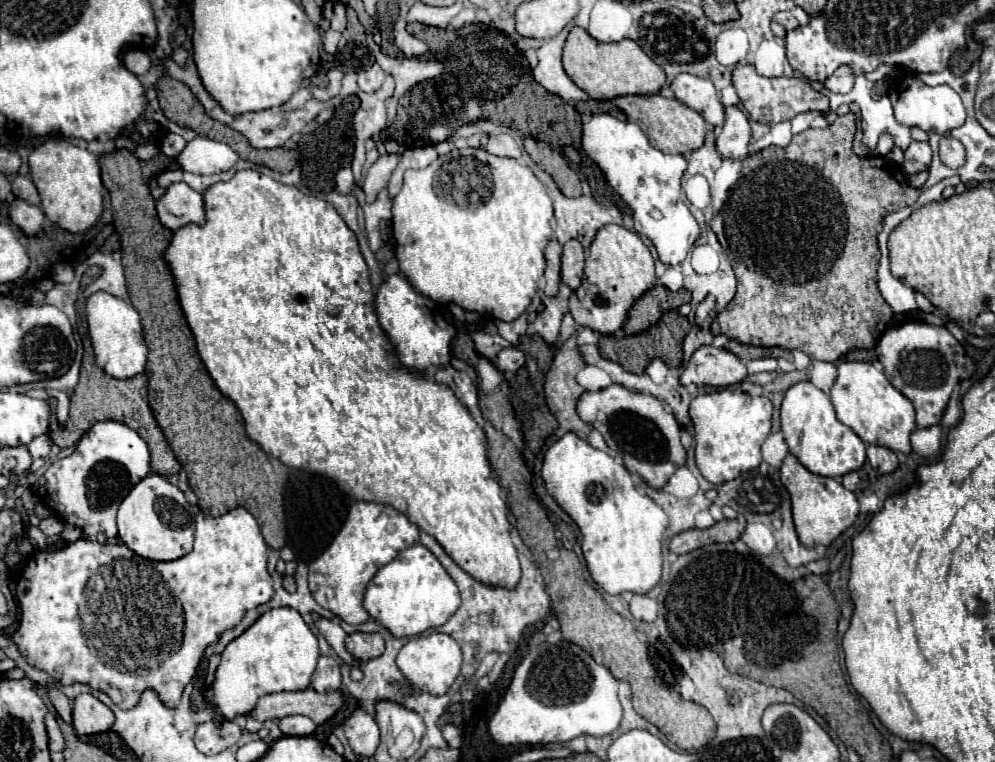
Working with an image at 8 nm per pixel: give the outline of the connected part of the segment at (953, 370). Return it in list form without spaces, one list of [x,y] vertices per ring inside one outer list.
[[[907,322],[887,330],[879,339],[876,350],[885,376],[913,402],[917,428],[939,424],[955,384],[971,378],[977,370],[977,362],[967,356],[961,342],[957,342],[945,326],[931,326],[925,322]]]

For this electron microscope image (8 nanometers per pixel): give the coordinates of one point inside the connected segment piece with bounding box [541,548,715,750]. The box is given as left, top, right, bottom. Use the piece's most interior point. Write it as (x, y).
(586, 620)

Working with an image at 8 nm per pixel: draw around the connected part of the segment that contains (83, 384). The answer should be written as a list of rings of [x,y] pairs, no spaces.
[[[87,350],[83,356],[83,366],[81,366],[81,378],[79,378],[79,386],[73,394],[73,402],[71,402],[71,410],[69,410],[69,420],[63,426],[63,432],[59,432],[59,438],[55,438],[57,446],[73,446],[79,442],[79,438],[99,420],[117,420],[127,424],[129,428],[133,428],[149,446],[151,452],[151,470],[155,474],[161,476],[171,476],[177,474],[181,470],[181,464],[175,460],[161,428],[157,426],[157,420],[153,418],[153,412],[149,408],[147,398],[148,380],[145,374],[137,374],[133,378],[127,380],[117,380],[109,374],[105,374],[97,364],[95,364],[95,356]]]

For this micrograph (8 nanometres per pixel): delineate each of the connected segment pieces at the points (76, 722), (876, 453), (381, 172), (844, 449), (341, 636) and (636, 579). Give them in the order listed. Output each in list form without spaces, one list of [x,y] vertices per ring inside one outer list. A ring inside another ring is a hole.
[[[81,694],[73,700],[73,728],[79,736],[107,732],[111,730],[113,720],[113,712],[93,694]]]
[[[867,446],[867,460],[879,474],[891,474],[897,466],[897,454],[883,446]]]
[[[383,154],[379,156],[379,160],[369,168],[365,182],[363,182],[363,192],[367,196],[367,202],[373,202],[379,194],[379,190],[383,190],[393,174],[393,168],[397,168],[399,160],[403,154]]]
[[[799,382],[785,392],[781,404],[781,432],[789,452],[817,476],[839,478],[865,464],[865,444],[849,426],[837,420],[831,398],[811,382]]]
[[[319,618],[317,622],[315,622],[315,626],[317,626],[317,630],[325,636],[325,640],[331,644],[331,648],[349,664],[349,662],[355,662],[355,658],[351,656],[351,654],[347,654],[347,650],[345,650],[345,638],[347,638],[347,634],[343,632],[343,628],[339,626],[339,624],[335,624],[335,622],[331,622],[331,620],[327,620],[327,618]]]
[[[569,432],[547,450],[541,474],[547,492],[581,530],[582,553],[591,578],[607,594],[653,590],[661,580],[661,542],[669,520],[659,504],[635,490],[627,468]]]

